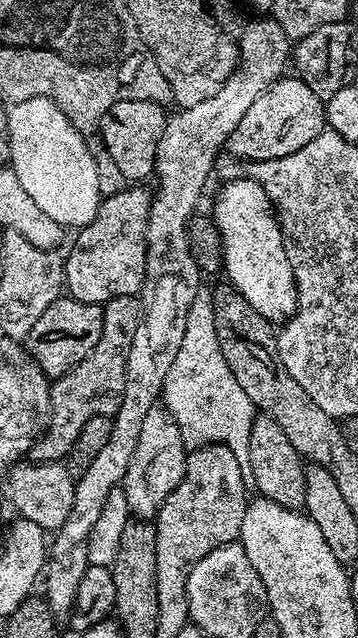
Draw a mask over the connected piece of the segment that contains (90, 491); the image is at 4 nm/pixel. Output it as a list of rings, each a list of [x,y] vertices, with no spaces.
[[[264,16],[261,22],[249,21],[244,27],[242,36],[238,39],[238,61],[236,70],[226,80],[226,84],[222,84],[218,88],[218,92],[214,92],[214,96],[210,96],[210,100],[202,100],[202,104],[194,104],[193,106],[185,106],[177,109],[171,117],[169,117],[166,128],[162,132],[162,140],[158,140],[158,156],[156,157],[156,168],[154,171],[154,183],[156,182],[156,190],[154,189],[154,197],[150,204],[150,216],[148,217],[148,227],[146,228],[146,236],[148,237],[148,247],[146,248],[146,272],[144,273],[144,287],[140,289],[139,300],[141,306],[144,307],[144,315],[140,318],[140,327],[138,332],[134,332],[134,344],[130,344],[130,360],[126,360],[126,392],[122,392],[122,404],[118,408],[116,414],[111,415],[112,427],[110,428],[110,440],[106,440],[106,448],[102,448],[102,452],[98,452],[98,456],[94,456],[94,460],[90,460],[90,468],[86,468],[86,472],[81,478],[76,479],[76,487],[74,488],[74,508],[70,512],[70,516],[66,516],[66,524],[62,524],[62,528],[58,528],[54,532],[53,540],[46,550],[46,573],[42,578],[43,597],[46,599],[48,607],[52,609],[52,614],[58,620],[64,620],[72,613],[72,605],[78,596],[78,584],[82,584],[82,576],[88,570],[88,541],[90,540],[90,532],[94,532],[94,524],[98,524],[98,516],[102,512],[102,504],[106,504],[106,496],[110,496],[112,490],[117,489],[123,483],[126,476],[126,468],[130,468],[130,460],[134,457],[134,448],[138,448],[138,436],[142,433],[142,424],[146,417],[146,412],[150,412],[152,406],[157,405],[161,401],[164,385],[166,384],[166,372],[170,372],[170,364],[174,364],[174,356],[178,356],[178,348],[182,348],[182,336],[186,336],[186,316],[190,316],[190,304],[194,304],[197,294],[202,290],[202,275],[198,264],[194,264],[194,256],[190,256],[190,240],[188,239],[188,222],[197,213],[196,205],[200,202],[200,193],[204,190],[204,181],[208,178],[208,173],[212,170],[212,165],[216,162],[216,157],[228,145],[228,138],[234,132],[234,128],[238,128],[238,124],[242,121],[242,116],[246,116],[246,111],[250,109],[250,104],[254,104],[254,100],[258,100],[258,96],[262,96],[262,92],[266,92],[266,88],[270,88],[277,82],[279,78],[285,77],[287,67],[290,62],[290,40],[286,36],[286,32],[282,32],[282,28],[276,19],[271,16]]]

